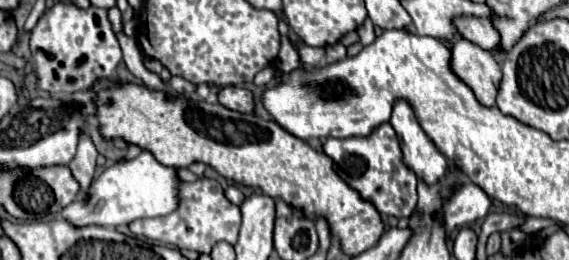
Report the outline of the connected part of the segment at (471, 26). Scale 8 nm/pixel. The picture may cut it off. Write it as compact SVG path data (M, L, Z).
M456 16L456 30L466 40L478 44L484 50L494 50L498 46L498 32L492 28L488 18L478 16Z

